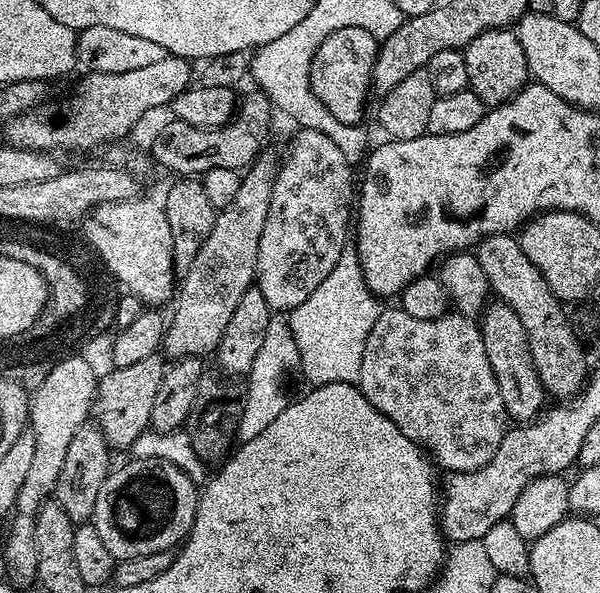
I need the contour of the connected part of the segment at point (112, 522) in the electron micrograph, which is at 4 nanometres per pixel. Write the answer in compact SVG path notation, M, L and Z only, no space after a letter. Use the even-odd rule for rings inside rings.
M132 458L129 461L129 464L109 471L102 482L102 490L98 490L98 502L94 502L94 514L90 521L98 538L102 538L102 546L106 546L117 561L175 549L175 544L179 545L191 532L198 503L197 481L186 475L177 464L155 458Z

